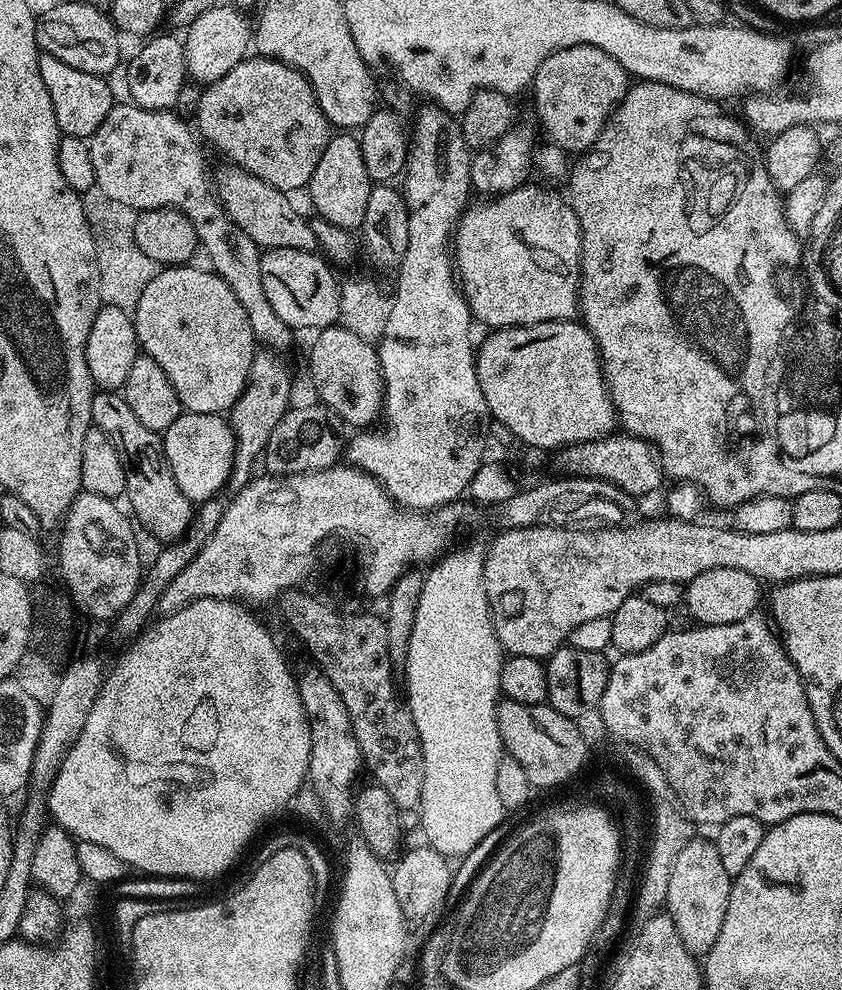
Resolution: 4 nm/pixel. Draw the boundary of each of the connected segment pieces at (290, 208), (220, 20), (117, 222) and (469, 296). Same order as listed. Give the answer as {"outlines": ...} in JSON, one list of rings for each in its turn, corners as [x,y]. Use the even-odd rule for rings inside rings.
{"outlines":[[[[227,166],[214,176],[214,191],[226,214],[262,250],[269,248],[293,248],[303,252],[316,252],[316,239],[311,223],[300,217],[300,212],[291,204],[285,193],[262,182],[245,168]]],[[[215,6],[195,18],[193,24],[187,27],[188,37],[185,35],[182,40],[184,61],[188,67],[188,76],[196,84],[213,84],[218,78],[230,74],[230,70],[234,70],[234,66],[241,64],[249,55],[254,32],[245,18],[247,17],[243,11],[237,11],[232,6]]],[[[98,186],[81,195],[87,222],[94,234],[96,261],[99,264],[99,298],[101,305],[116,306],[133,313],[145,289],[159,272],[160,266],[139,250],[134,242],[134,225],[139,216],[135,208],[107,197]]],[[[529,182],[525,184],[523,188],[515,188],[509,192],[503,192],[500,196],[481,199],[484,200],[481,202],[481,204],[473,203],[471,206],[465,208],[464,213],[460,215],[459,221],[454,229],[454,272],[458,277],[458,287],[460,291],[463,292],[464,300],[468,304],[468,309],[471,310],[473,317],[475,317],[479,323],[481,320],[482,323],[489,324],[487,327],[492,330],[497,328],[520,328],[523,324],[537,324],[538,322],[550,322],[551,320],[571,320],[577,315],[578,312],[578,276],[574,271],[573,265],[572,268],[570,265],[568,265],[568,260],[576,262],[580,259],[580,223],[574,214],[572,205],[568,203],[567,199],[565,199],[561,193],[559,196],[558,193],[551,192],[551,190],[548,188],[535,188],[534,184],[535,183]]]]}

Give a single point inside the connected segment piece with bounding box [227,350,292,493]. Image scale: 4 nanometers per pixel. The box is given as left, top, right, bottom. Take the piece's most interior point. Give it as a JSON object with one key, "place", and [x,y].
{"place":[261,406]}

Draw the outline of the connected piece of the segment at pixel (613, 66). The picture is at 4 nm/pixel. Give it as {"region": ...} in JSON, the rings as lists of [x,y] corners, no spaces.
{"region":[[[579,44],[569,48],[557,48],[542,66],[538,66],[536,77],[530,85],[532,100],[536,103],[536,116],[544,127],[544,132],[549,136],[551,143],[561,148],[566,154],[583,154],[595,144],[600,137],[600,131],[604,128],[612,111],[616,109],[620,99],[628,93],[630,77],[624,68],[606,50],[598,50],[589,44]]]}

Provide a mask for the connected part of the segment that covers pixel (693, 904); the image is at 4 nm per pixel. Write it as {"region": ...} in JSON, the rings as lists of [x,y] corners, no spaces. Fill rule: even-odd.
{"region":[[[694,838],[686,842],[686,846],[679,852],[678,859],[674,862],[674,874],[670,874],[666,905],[666,914],[674,922],[682,946],[686,946],[686,950],[697,958],[707,956],[714,942],[718,942],[734,879],[722,867],[715,843],[711,839],[700,839]]]}

